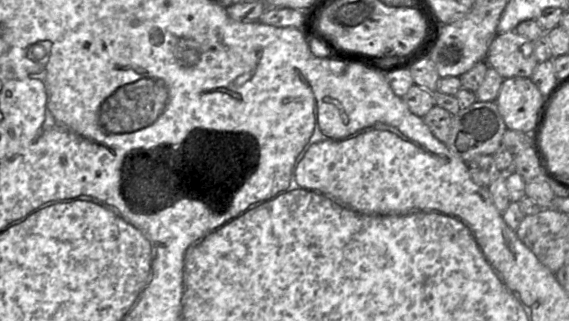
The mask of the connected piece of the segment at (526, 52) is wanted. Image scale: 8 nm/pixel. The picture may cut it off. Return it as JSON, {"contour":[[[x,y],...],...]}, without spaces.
{"contour":[[[515,31],[498,33],[489,45],[486,62],[503,78],[532,76],[539,61],[534,42]]]}

